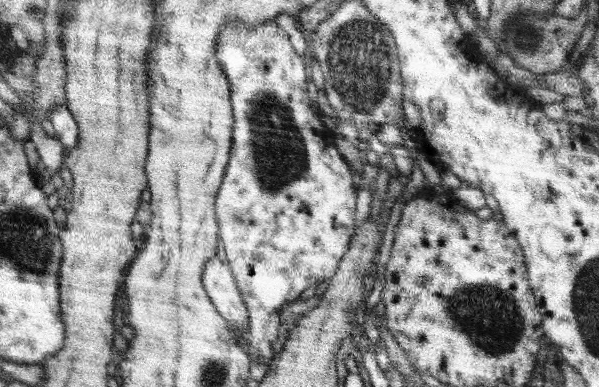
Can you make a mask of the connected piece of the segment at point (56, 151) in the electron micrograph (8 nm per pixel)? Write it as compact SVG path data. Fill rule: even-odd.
M41 122L34 123L29 139L35 143L37 153L46 170L51 175L58 173L67 155L64 145L59 140L47 135L41 127Z

